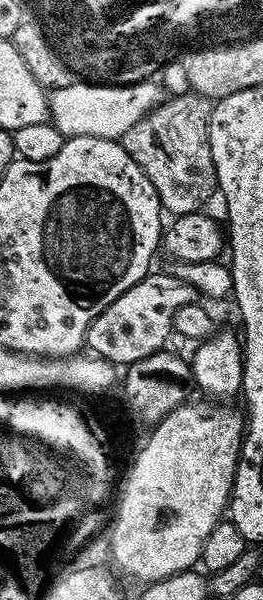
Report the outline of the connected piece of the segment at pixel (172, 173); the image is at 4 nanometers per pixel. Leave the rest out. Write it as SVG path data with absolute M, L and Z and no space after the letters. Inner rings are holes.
M174 94L166 97L150 112L144 114L125 133L123 145L131 160L139 164L145 178L151 180L162 207L170 215L195 214L217 190L215 164L211 160L209 121L213 102L202 94Z

